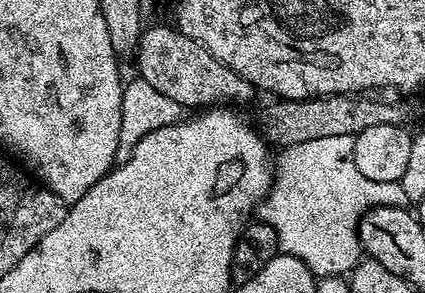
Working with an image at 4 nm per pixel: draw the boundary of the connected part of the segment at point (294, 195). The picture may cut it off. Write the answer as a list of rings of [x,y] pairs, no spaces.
[[[327,135],[325,139],[308,139],[308,143],[296,143],[295,145],[285,146],[281,150],[282,153],[277,154],[276,160],[272,165],[272,180],[270,182],[270,192],[261,198],[260,204],[257,206],[256,213],[261,220],[272,227],[272,231],[276,231],[276,239],[278,240],[279,250],[288,255],[292,255],[296,259],[300,259],[310,268],[318,277],[330,277],[333,275],[346,275],[356,268],[359,261],[363,260],[364,250],[360,239],[358,238],[358,223],[370,209],[376,207],[396,207],[397,209],[407,208],[406,189],[402,181],[389,181],[388,183],[376,183],[376,179],[368,179],[364,175],[360,175],[360,171],[356,167],[356,159],[354,158],[354,137],[348,135]]]

